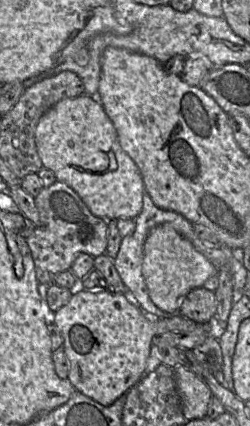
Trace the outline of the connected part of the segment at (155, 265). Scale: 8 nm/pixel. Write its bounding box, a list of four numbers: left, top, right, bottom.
[142,224,218,313]

